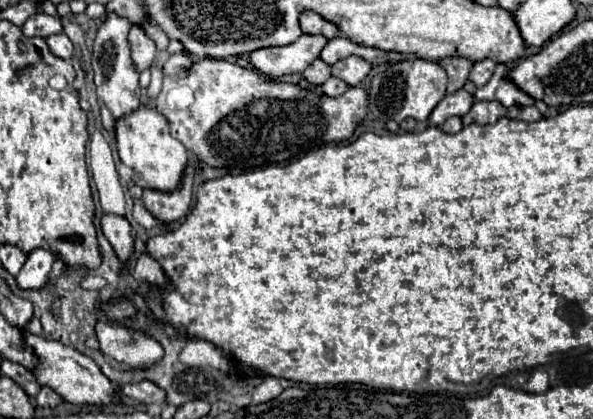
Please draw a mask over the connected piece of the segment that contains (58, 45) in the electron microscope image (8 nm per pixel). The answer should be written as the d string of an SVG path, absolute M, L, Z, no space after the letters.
M56 33L56 35L50 35L46 39L50 51L60 57L60 59L70 59L72 57L72 41L64 35L64 33Z

